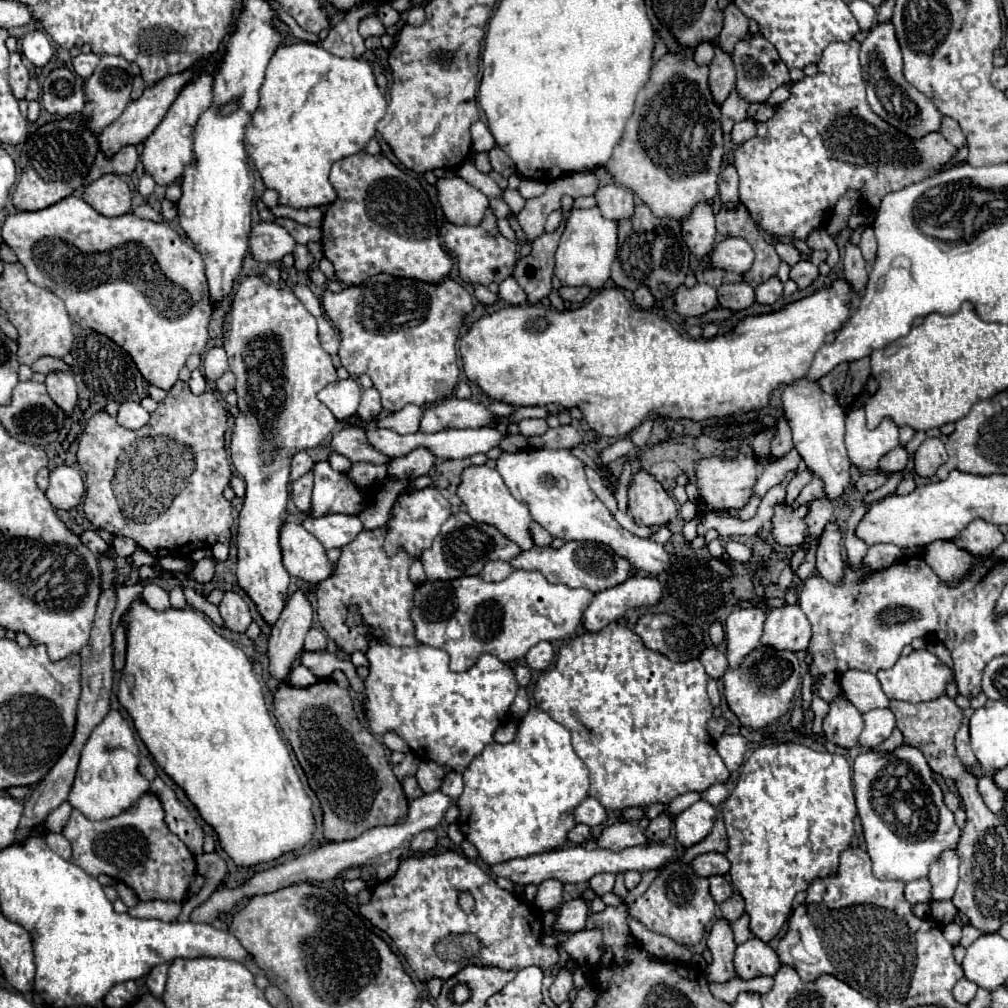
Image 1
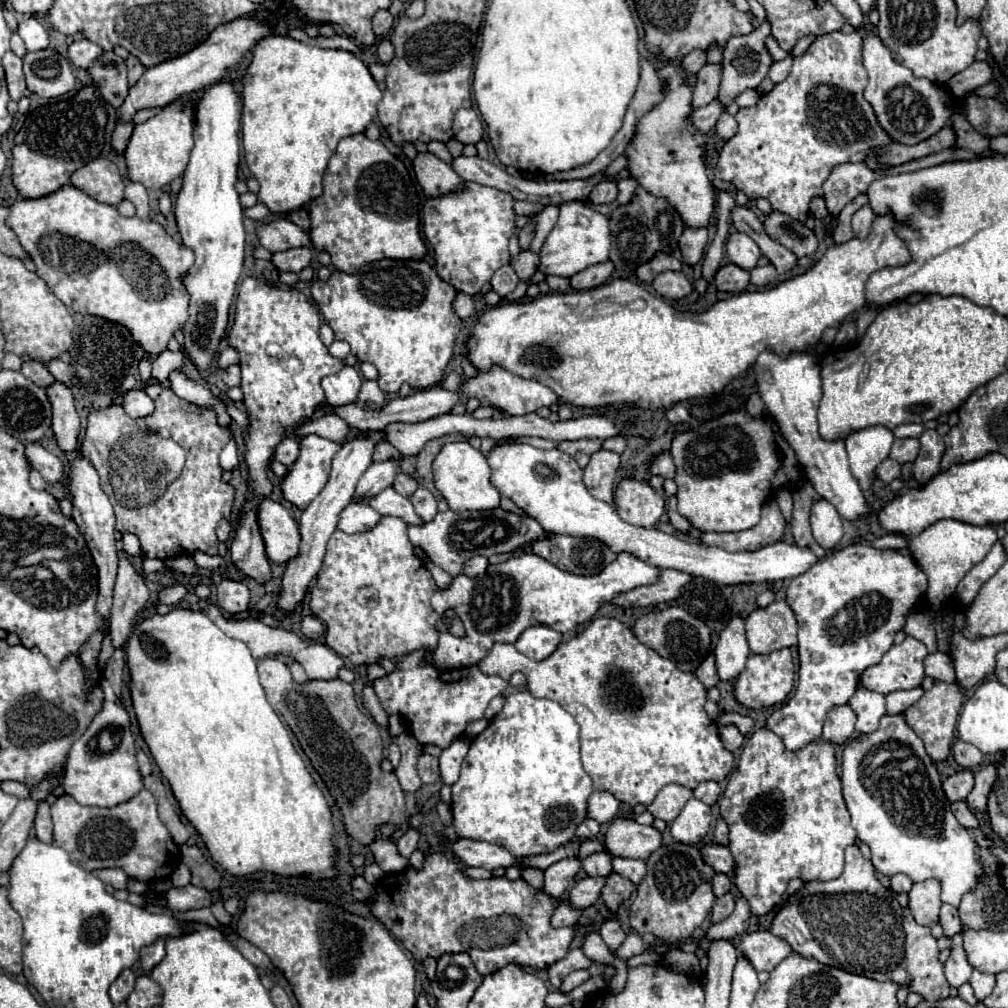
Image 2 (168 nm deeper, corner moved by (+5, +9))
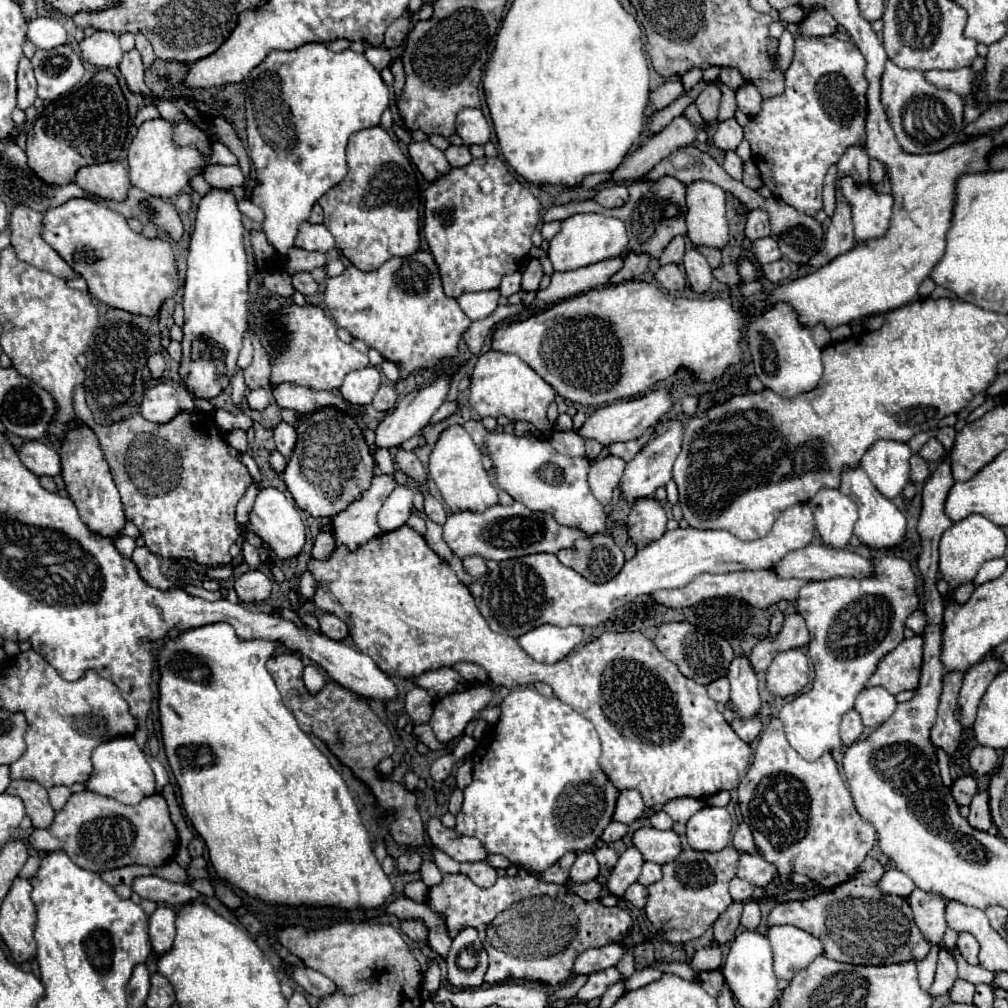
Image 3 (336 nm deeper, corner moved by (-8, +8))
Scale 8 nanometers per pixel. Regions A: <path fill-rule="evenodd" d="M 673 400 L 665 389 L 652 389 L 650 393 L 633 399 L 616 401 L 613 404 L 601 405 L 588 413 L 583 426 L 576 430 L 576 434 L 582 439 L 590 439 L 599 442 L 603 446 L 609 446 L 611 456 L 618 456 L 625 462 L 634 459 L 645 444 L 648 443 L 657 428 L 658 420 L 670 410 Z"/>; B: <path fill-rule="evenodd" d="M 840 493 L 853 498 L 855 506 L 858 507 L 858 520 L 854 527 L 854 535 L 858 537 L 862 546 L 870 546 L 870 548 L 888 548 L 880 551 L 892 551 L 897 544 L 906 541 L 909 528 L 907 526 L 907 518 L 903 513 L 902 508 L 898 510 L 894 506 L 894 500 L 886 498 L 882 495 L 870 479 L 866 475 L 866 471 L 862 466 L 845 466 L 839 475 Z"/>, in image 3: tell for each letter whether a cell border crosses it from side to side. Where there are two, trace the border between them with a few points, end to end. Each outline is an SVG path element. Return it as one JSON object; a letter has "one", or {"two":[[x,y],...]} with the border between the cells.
{"A":{"two":[[654,429],[650,427],[635,439],[615,441],[608,445]]},"B":"one"}

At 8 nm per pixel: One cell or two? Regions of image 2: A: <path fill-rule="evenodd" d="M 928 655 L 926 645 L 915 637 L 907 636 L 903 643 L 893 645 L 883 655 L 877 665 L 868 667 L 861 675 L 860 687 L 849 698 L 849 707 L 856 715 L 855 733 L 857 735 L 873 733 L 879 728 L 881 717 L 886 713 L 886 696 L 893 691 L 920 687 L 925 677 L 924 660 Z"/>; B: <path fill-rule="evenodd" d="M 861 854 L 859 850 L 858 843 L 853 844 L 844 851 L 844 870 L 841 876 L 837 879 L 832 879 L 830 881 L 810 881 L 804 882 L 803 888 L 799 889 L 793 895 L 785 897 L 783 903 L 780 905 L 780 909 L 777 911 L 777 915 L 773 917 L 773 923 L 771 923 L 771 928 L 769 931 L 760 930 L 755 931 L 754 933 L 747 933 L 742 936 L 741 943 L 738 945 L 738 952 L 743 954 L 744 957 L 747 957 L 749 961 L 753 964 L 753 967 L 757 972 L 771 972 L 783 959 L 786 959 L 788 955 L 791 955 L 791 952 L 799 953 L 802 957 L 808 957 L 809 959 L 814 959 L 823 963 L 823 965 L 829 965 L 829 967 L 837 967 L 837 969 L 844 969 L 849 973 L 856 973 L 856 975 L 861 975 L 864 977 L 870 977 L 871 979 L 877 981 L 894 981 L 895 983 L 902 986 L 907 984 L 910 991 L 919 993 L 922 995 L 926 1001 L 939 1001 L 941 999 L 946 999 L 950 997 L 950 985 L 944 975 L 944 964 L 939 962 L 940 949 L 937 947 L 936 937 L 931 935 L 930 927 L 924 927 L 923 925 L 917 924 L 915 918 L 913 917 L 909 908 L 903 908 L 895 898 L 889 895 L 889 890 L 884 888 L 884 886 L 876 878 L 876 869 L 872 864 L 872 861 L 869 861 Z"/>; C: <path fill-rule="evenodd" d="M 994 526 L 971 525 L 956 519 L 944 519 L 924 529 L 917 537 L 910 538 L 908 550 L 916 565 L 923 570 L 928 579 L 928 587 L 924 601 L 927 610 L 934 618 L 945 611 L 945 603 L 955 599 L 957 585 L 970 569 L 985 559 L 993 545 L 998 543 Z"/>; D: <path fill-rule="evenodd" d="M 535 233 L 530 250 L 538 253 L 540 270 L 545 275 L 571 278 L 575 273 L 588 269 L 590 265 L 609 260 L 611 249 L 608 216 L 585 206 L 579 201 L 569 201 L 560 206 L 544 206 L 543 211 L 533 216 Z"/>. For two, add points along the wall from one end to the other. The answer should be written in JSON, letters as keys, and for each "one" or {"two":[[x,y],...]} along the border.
{"A":{"two":[[860,686],[881,692],[885,696]]},"B":{"two":[[770,929],[780,936],[793,951]]},"C":"one","D":{"two":[[558,206],[556,221],[538,252]]}}

